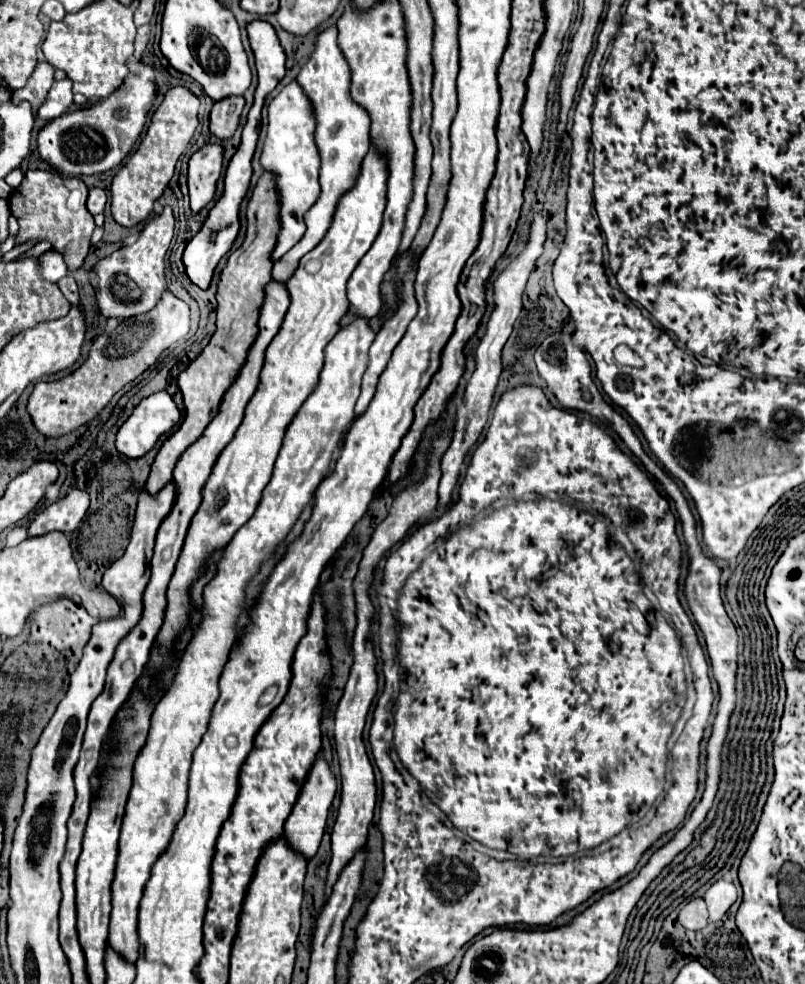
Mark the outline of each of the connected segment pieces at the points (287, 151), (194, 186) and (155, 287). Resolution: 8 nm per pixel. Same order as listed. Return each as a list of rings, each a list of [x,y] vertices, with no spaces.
[[[298,81],[286,85],[268,105],[268,135],[262,149],[262,167],[266,171],[274,171],[276,185],[280,191],[280,223],[282,229],[278,233],[278,243],[272,253],[272,259],[280,259],[286,251],[290,251],[304,235],[304,213],[312,207],[312,203],[320,195],[318,185],[318,169],[320,155],[314,141],[314,105],[310,97],[302,91]]]
[[[206,143],[198,149],[188,163],[188,189],[190,189],[190,207],[194,213],[200,213],[216,193],[216,181],[222,171],[222,145]]]
[[[164,207],[164,211],[158,217],[152,217],[146,223],[136,243],[120,247],[112,255],[96,263],[96,299],[100,305],[100,313],[104,317],[128,319],[140,313],[148,313],[158,303],[158,299],[166,289],[164,257],[172,237],[174,237],[174,215],[170,207]]]

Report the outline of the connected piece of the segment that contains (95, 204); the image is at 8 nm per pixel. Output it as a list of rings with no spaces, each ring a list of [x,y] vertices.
[[[92,187],[90,193],[88,193],[88,203],[86,203],[86,207],[88,207],[88,211],[90,211],[92,215],[98,215],[98,213],[104,211],[106,201],[108,201],[106,191],[100,189],[100,187]]]

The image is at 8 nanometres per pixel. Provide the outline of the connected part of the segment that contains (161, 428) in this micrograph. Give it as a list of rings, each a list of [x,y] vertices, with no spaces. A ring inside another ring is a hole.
[[[166,391],[142,399],[116,435],[116,449],[126,457],[146,455],[160,435],[168,433],[180,419],[174,399]]]

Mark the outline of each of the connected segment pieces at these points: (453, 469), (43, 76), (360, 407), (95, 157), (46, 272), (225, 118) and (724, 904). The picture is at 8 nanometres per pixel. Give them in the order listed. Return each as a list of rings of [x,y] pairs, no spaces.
[[[536,215],[534,221],[532,221],[528,247],[494,281],[494,303],[496,303],[496,309],[490,315],[488,331],[482,337],[478,349],[476,349],[476,371],[470,377],[470,383],[466,387],[466,395],[464,395],[464,403],[458,409],[458,423],[456,423],[454,433],[452,433],[452,443],[450,443],[448,451],[442,455],[442,463],[440,463],[442,465],[442,483],[438,487],[438,491],[440,491],[438,493],[438,507],[440,509],[444,509],[444,507],[448,507],[452,503],[452,491],[454,491],[454,487],[458,483],[458,475],[460,475],[460,467],[464,463],[464,457],[470,451],[470,447],[478,441],[478,437],[480,437],[480,433],[482,433],[482,429],[484,429],[484,425],[488,421],[488,413],[490,413],[490,407],[492,407],[494,391],[496,391],[496,385],[498,385],[498,379],[500,379],[500,373],[502,373],[500,353],[502,353],[502,347],[506,345],[506,341],[508,341],[508,337],[512,333],[512,325],[514,325],[516,317],[522,311],[522,293],[524,293],[528,275],[530,275],[530,271],[534,267],[534,261],[542,253],[544,239],[546,239],[546,219],[542,215]]]
[[[38,61],[36,69],[30,75],[30,79],[26,81],[26,85],[12,93],[12,101],[14,103],[30,101],[36,111],[42,105],[42,101],[46,99],[46,93],[52,87],[52,83],[54,83],[54,67],[50,67],[46,61]]]
[[[416,269],[406,275],[404,287],[402,287],[404,303],[400,305],[398,313],[378,331],[378,335],[376,335],[372,347],[370,347],[370,363],[368,363],[368,369],[366,369],[364,379],[362,379],[362,393],[360,393],[358,403],[356,403],[356,415],[360,415],[368,407],[370,399],[374,397],[374,391],[376,391],[376,383],[378,383],[380,373],[386,369],[394,347],[398,345],[398,341],[406,333],[408,323],[416,315],[418,305],[416,305],[414,287],[412,287],[414,285],[414,275],[416,275]]]
[[[128,61],[128,69],[130,73],[126,75],[122,87],[118,87],[118,91],[110,97],[100,99],[92,107],[68,111],[40,129],[38,153],[48,165],[64,175],[80,177],[110,171],[126,159],[144,129],[146,115],[156,97],[152,69],[140,61]]]
[[[52,249],[38,257],[38,271],[46,281],[56,283],[66,275],[66,263],[64,263],[62,255],[58,255],[58,251]]]
[[[226,97],[214,103],[210,113],[210,131],[220,141],[226,141],[234,135],[240,123],[240,113],[244,107],[244,97]]]
[[[718,879],[716,883],[710,885],[710,889],[704,893],[704,901],[708,905],[710,921],[720,921],[722,915],[732,907],[736,901],[736,887],[734,883],[726,879]]]

